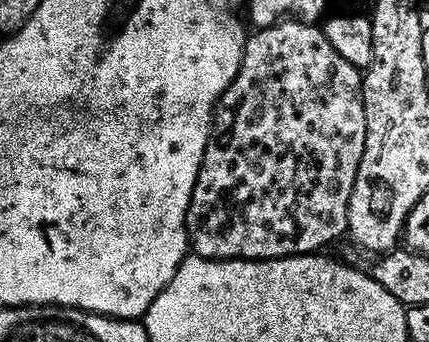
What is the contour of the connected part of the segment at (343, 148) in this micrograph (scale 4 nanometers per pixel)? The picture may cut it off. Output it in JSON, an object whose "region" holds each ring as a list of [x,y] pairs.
{"region":[[[286,18],[269,28],[259,28],[254,36],[244,41],[241,65],[233,75],[227,90],[218,100],[213,113],[213,127],[209,129],[207,146],[189,209],[185,215],[185,228],[189,231],[190,249],[209,260],[273,260],[277,256],[304,256],[316,253],[324,244],[344,237],[347,232],[347,206],[351,190],[355,186],[355,174],[359,170],[361,155],[365,149],[365,104],[361,101],[362,73],[347,58],[335,51],[327,42],[324,31],[317,24],[304,24],[302,20]]]}

